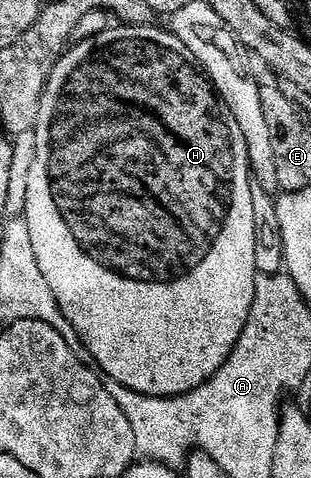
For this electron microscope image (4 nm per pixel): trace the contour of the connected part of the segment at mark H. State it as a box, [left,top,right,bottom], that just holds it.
[23,24,259,398]

